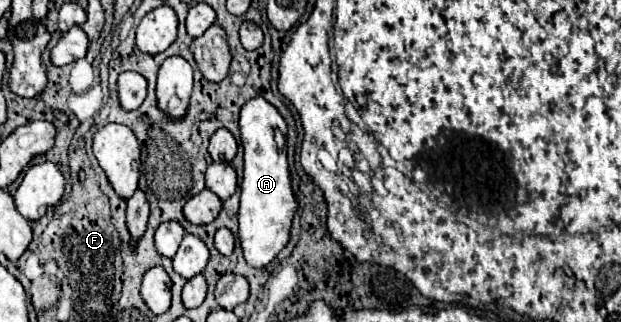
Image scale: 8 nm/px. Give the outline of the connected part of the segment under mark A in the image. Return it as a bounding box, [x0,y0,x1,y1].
[238,96,298,268]

